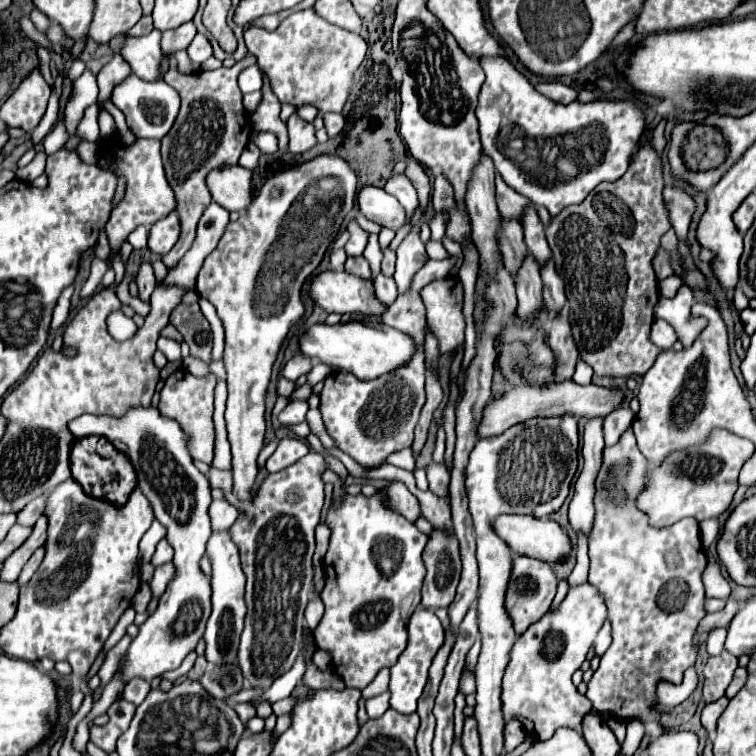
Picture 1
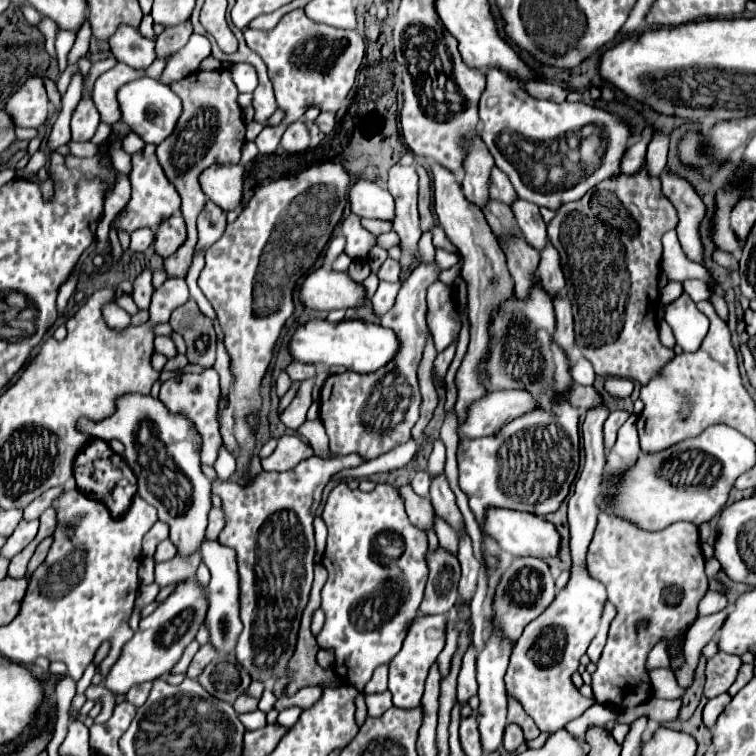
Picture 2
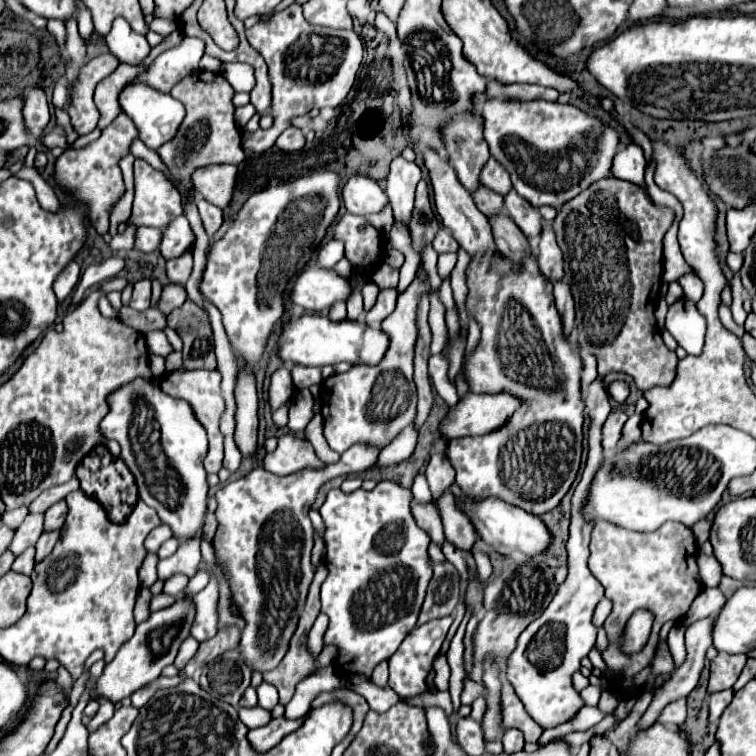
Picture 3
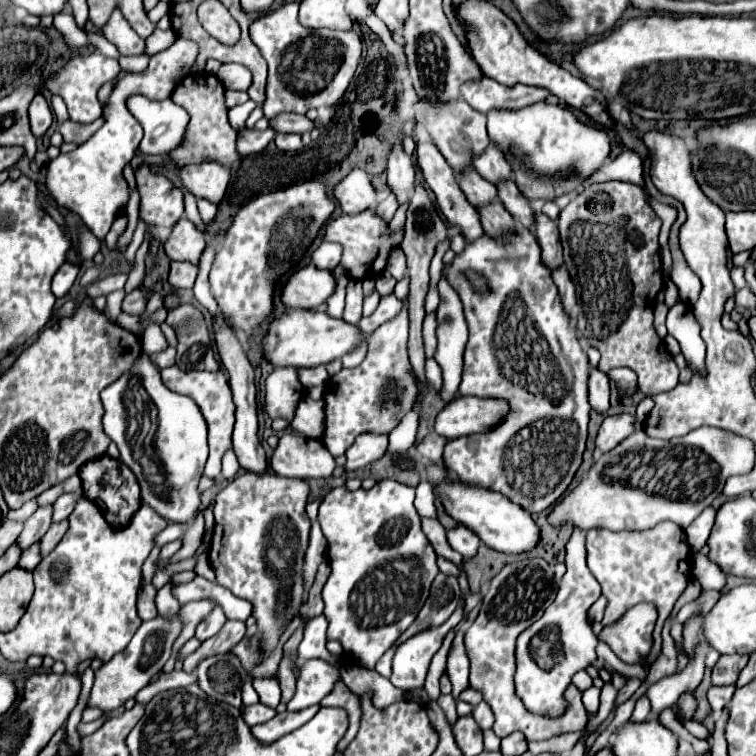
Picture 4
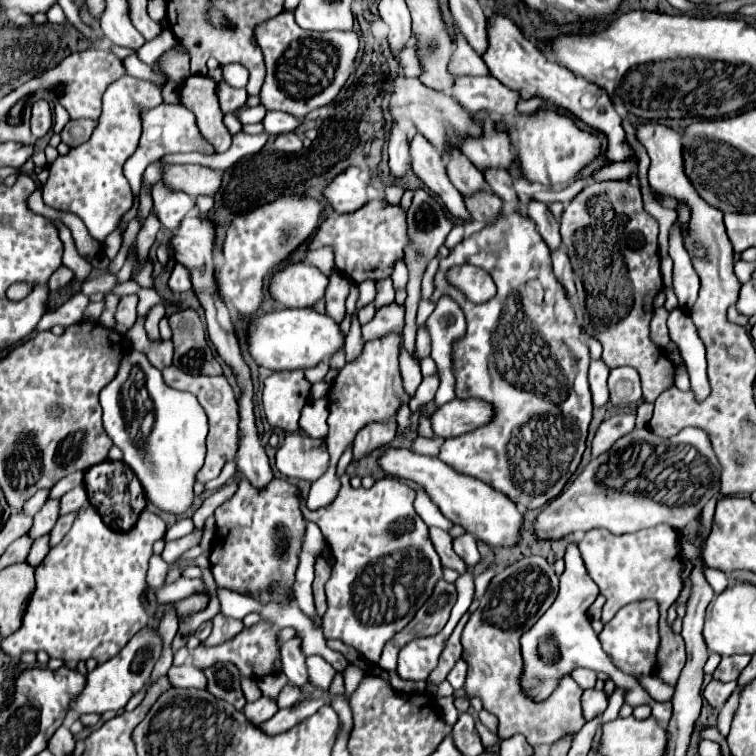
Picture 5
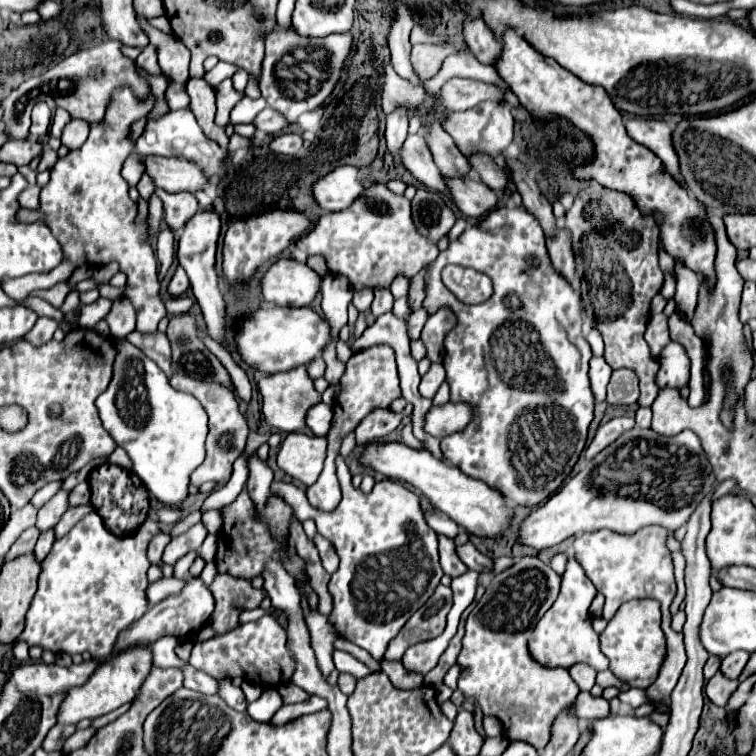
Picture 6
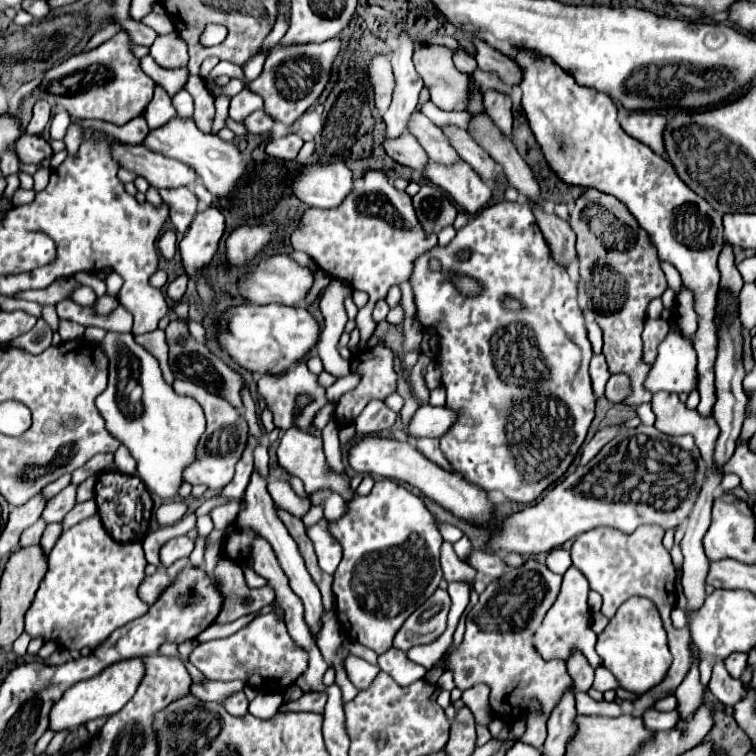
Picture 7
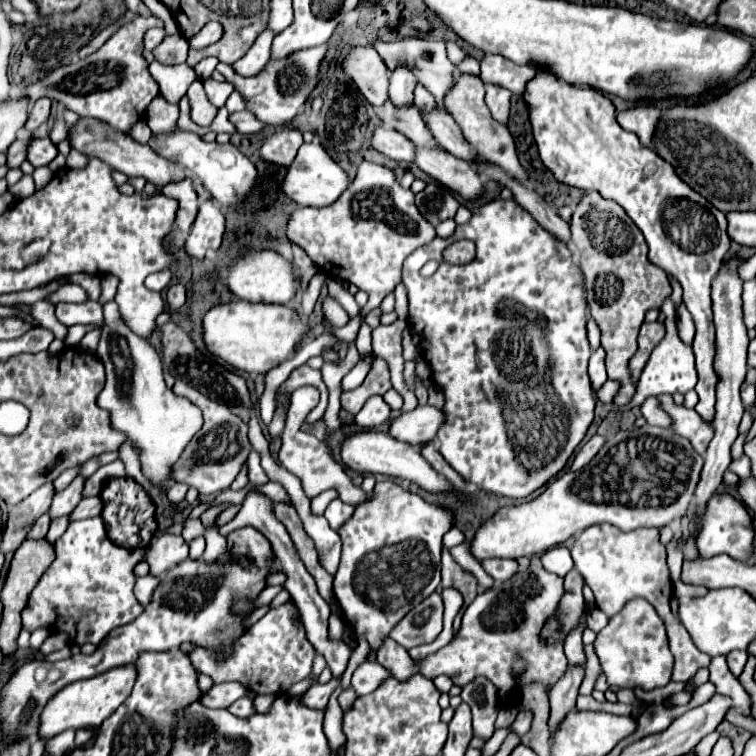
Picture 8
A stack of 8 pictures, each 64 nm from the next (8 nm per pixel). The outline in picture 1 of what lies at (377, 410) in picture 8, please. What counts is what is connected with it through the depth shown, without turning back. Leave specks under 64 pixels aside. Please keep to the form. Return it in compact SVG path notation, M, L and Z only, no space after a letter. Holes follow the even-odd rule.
M308 452L304 458L300 458L298 462L294 462L292 466L280 470L278 474L270 474L264 484L260 486L258 494L254 496L254 518L248 520L246 516L238 516L238 520L232 524L230 532L232 532L232 540L236 542L236 546L240 548L240 560L242 560L242 570L246 574L246 604L248 604L248 614L246 614L246 628L242 632L242 640L240 640L240 648L238 648L238 660L240 660L240 668L244 678L248 680L248 684L252 688L260 688L266 690L272 686L272 682L276 678L280 678L282 674L286 674L294 662L296 656L300 654L300 644L302 644L302 630L304 630L304 608L308 604L308 592L312 588L312 554L314 554L314 530L320 524L322 518L322 506L324 506L324 482L320 480L320 472L326 468L324 460L320 454L316 452ZM210 466L208 478L210 478L212 488L222 488L222 490L226 492L226 498L228 498L234 506L238 506L238 502L236 502L236 498L234 498L233 478L231 477L231 472L228 470L218 470L218 468Z

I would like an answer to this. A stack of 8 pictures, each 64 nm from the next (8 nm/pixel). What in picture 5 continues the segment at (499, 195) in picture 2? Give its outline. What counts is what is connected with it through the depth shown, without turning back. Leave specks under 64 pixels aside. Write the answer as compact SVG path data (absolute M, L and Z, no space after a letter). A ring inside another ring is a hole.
M476 114L484 122L484 138L466 138L462 142L462 154L480 170L486 172L490 168L508 170L512 164L510 138L502 132L496 132L492 126L492 118L488 114Z

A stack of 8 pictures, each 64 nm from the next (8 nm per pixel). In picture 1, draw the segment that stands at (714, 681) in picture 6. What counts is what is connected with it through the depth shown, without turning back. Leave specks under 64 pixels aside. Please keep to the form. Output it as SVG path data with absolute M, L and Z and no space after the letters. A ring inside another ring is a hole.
M720 698L720 700L710 702L710 704L704 706L704 710L702 710L702 726L708 730L710 736L716 732L716 722L722 716L722 712L726 710L726 706L728 706L728 698Z

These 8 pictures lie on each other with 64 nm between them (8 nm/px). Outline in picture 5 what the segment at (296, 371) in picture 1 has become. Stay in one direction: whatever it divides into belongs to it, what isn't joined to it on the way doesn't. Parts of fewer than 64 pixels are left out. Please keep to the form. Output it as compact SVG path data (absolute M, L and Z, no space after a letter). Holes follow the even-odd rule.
M320 362L318 366L314 366L310 370L304 370L304 374L306 374L306 378L308 378L310 384L316 384L316 382L324 382L328 370L330 370L328 368L328 362Z

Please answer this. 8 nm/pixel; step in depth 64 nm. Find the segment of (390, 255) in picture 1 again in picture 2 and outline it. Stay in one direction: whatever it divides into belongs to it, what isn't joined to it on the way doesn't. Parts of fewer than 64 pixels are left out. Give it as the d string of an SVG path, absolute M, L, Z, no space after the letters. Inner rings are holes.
M388 258L388 260L382 264L382 268L380 268L380 272L378 272L378 278L380 278L380 280L386 280L386 282L398 282L398 272L400 272L398 262L392 260L392 258Z

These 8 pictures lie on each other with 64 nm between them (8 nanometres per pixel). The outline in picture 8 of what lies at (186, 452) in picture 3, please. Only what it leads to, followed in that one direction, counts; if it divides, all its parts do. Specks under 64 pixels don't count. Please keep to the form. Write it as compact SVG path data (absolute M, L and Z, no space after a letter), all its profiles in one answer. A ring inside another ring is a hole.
M114 300L104 306L104 326L98 344L98 358L106 368L106 386L98 396L98 406L108 410L114 430L126 434L140 454L142 474L162 492L174 484L174 462L182 456L182 450L202 428L202 412L188 398L176 396L164 382L162 360L146 338L136 336L118 314Z

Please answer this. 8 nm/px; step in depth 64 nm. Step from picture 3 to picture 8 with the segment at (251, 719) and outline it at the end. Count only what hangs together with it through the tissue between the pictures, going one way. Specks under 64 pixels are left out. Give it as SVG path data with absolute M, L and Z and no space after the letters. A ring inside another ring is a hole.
M258 694L258 696L254 696L254 710L256 710L258 714L270 712L270 706L274 704L276 698L278 698L278 696L268 696L268 694Z

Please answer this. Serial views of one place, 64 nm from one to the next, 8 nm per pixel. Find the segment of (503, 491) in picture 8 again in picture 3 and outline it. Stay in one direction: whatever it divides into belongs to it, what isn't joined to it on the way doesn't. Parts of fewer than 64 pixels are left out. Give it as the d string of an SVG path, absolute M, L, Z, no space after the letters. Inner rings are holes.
M536 256L528 258L518 270L506 258L492 262L480 258L470 262L466 270L468 280L468 314L472 314L482 328L482 340L472 356L466 358L464 374L470 382L472 392L510 392L522 398L518 412L498 430L484 436L454 438L448 444L448 460L456 470L456 484L472 500L486 500L490 496L500 498L506 504L526 508L528 512L540 516L554 510L566 496L570 484L574 482L580 466L582 454L582 422L584 422L584 402L580 398L580 360L568 364L566 372L556 356L554 336L562 330L560 314L554 306L552 284L540 274Z

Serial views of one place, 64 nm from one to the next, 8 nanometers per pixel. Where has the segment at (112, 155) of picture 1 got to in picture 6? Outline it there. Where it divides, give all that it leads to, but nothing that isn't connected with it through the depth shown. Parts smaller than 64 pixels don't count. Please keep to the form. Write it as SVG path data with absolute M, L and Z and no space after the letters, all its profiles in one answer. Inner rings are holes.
M156 188L154 192L162 204L164 204L164 222L170 230L178 230L186 224L188 218L192 218L198 212L198 200L190 192L182 194L168 194L162 188Z

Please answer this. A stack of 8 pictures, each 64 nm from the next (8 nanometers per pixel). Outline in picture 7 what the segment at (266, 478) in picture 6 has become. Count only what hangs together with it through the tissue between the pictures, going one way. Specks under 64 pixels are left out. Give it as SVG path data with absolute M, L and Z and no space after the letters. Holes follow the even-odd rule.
M254 470L252 478L250 478L250 484L248 484L248 488L246 488L246 494L244 494L246 508L238 514L238 522L236 522L236 524L238 524L238 526L250 526L250 528L258 530L258 532L262 534L262 538L266 538L266 540L270 542L270 546L272 546L272 550L276 552L276 558L278 558L282 570L284 570L286 576L290 578L290 588L300 596L300 600L302 600L302 604L304 604L304 608L306 608L306 614L304 614L306 624L310 626L312 634L316 634L318 628L320 628L320 616L322 616L320 592L318 592L316 584L312 582L312 578L310 578L310 574L308 574L308 570L306 570L306 566L304 566L304 562L302 562L302 556L298 554L296 542L290 538L286 526L284 526L282 520L278 518L278 514L276 514L276 504L274 504L274 500L272 500L270 494L268 494L266 484L268 484L268 480L266 480L258 470Z

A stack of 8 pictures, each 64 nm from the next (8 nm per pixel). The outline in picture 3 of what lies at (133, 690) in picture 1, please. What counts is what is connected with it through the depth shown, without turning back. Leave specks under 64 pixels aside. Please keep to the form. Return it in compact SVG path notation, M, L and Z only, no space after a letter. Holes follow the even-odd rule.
M160 676L158 680L150 682L148 686L142 686L140 690L136 690L136 692L130 696L132 706L142 708L142 706L152 698L152 694L154 694L158 688L162 688L162 686L176 686L176 684L180 684L182 680L184 680L182 676L174 676L174 678L164 678L164 676Z

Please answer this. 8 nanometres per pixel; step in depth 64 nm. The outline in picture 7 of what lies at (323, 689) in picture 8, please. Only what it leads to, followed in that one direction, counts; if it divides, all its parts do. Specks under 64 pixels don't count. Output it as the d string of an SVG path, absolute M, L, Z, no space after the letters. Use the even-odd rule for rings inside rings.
M308 692L300 700L288 702L280 708L282 714L286 712L324 712L326 706L326 694L324 692Z

